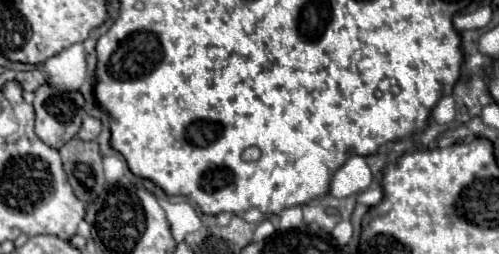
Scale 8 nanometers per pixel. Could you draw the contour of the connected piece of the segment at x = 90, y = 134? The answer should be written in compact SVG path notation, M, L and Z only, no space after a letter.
M86 116L84 124L82 124L80 132L78 132L78 136L82 140L98 140L100 132L102 132L102 122L98 118L94 118L94 116Z

